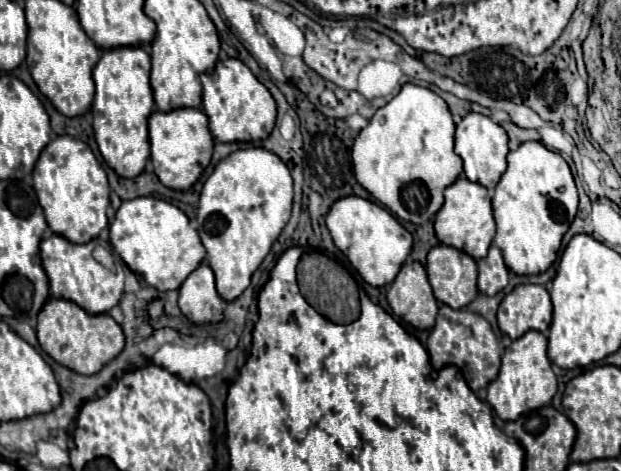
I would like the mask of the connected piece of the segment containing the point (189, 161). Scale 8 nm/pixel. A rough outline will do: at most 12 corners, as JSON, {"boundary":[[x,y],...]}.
{"boundary":[[197,108],[155,110],[151,162],[159,182],[189,190],[213,154]]}

